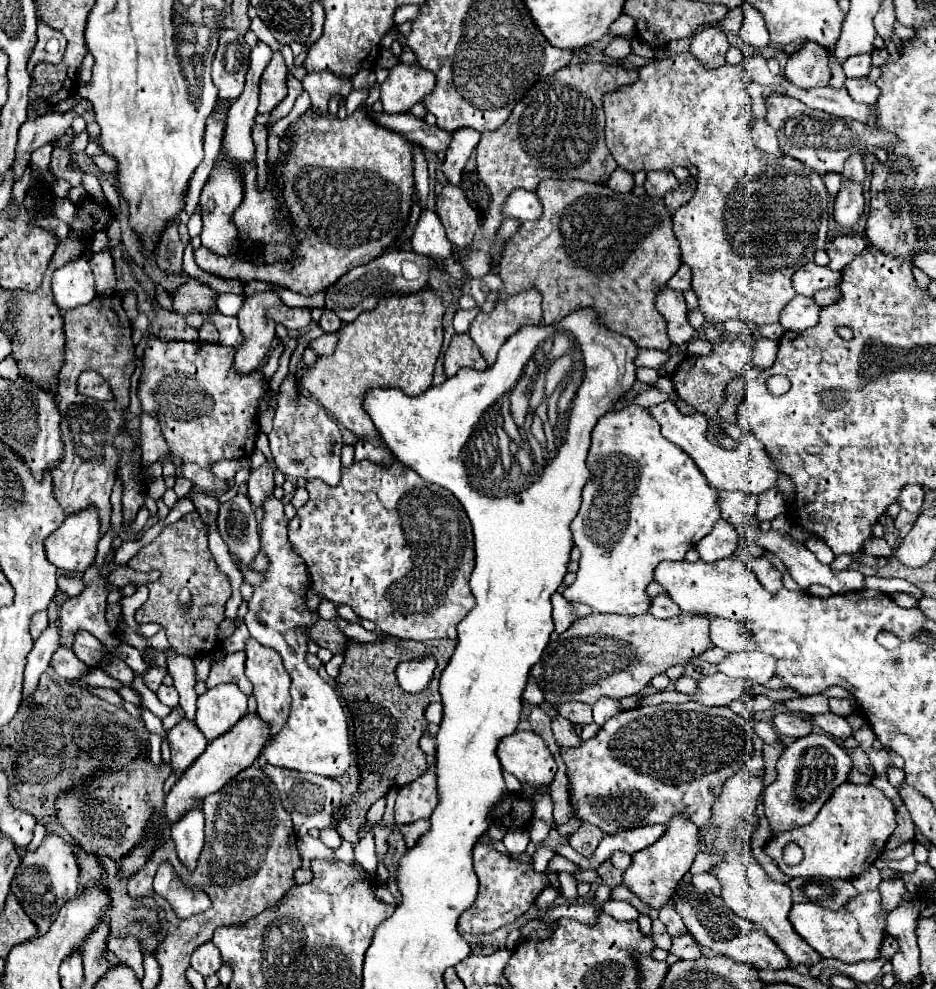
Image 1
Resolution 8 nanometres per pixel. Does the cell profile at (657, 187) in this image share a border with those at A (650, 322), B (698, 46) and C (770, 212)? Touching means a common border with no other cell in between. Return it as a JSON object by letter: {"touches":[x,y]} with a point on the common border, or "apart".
{"A":{"touches":[653,196]},"B":"apart","C":{"touches":[659,169]}}

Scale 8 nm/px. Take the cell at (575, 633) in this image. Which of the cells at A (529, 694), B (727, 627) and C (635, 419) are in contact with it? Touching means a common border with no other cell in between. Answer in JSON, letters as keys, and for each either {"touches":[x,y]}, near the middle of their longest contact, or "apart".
{"A":{"touches":[537,685]},"B":{"touches":[709,632]},"C":{"touches":[619,614]}}

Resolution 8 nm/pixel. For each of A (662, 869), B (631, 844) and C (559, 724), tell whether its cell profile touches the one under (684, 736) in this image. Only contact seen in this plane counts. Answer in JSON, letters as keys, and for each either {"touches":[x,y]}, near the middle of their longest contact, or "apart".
{"A":{"touches":[692,821]},"B":{"touches":[634,827]},"C":{"touches":[571,746]}}

